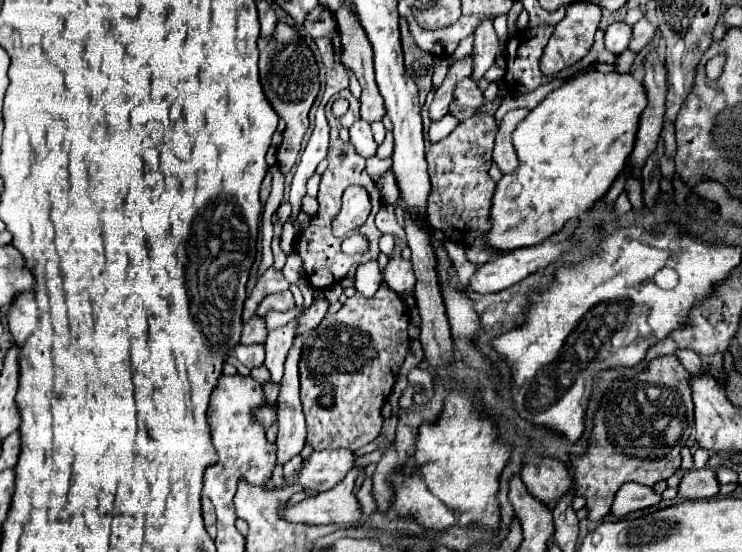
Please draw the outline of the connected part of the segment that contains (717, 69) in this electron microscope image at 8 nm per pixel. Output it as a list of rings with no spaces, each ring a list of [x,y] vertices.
[[[718,55],[708,61],[706,64],[706,75],[710,80],[717,80],[723,70],[724,62],[726,61],[726,56]]]

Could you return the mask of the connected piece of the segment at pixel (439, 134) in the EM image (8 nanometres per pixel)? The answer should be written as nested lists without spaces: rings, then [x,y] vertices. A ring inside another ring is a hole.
[[[446,114],[446,116],[444,116],[442,120],[438,120],[438,122],[432,122],[432,124],[430,124],[430,130],[428,130],[430,142],[438,142],[438,140],[446,138],[456,126],[458,126],[458,120],[456,120],[454,116],[450,116],[450,114]]]

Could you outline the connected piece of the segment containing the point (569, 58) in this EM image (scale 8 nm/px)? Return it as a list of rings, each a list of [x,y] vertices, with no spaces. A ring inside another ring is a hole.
[[[576,2],[576,4],[568,6],[564,20],[556,24],[552,40],[544,48],[544,54],[542,54],[542,60],[540,60],[540,70],[546,76],[554,76],[554,74],[562,72],[564,68],[574,66],[578,60],[582,60],[588,54],[588,50],[592,48],[594,32],[598,30],[598,22],[600,22],[600,8],[596,4]]]

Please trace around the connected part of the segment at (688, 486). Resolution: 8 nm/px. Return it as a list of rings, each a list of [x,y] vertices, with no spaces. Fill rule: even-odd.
[[[702,468],[702,470],[692,470],[688,472],[680,486],[678,486],[678,496],[682,500],[696,500],[696,498],[714,498],[720,490],[720,484],[716,480],[716,472]]]

